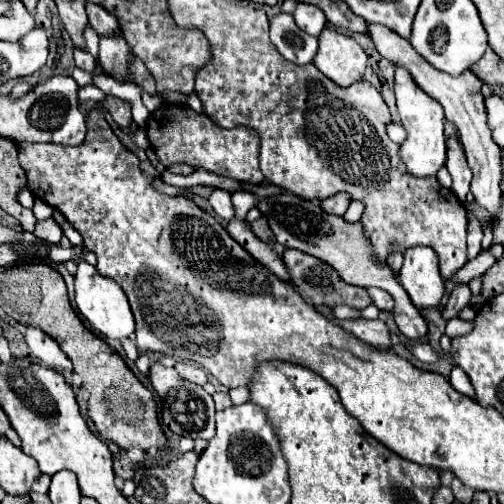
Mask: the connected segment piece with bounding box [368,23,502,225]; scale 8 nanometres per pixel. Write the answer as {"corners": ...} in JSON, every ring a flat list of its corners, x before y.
{"corners":[[372,23,368,25,368,29,370,29,370,37,372,37,378,53,382,57,386,57,388,61,396,63,396,65,408,67,412,77,416,79,416,85,444,107,446,119,450,123,454,123,454,127,458,129,460,143,464,147,464,153,466,153,466,159,468,159,468,167,474,173,472,183,470,183,474,203,478,203,482,209,488,211,488,223,494,225,496,217,498,217,498,213,502,209,502,193,500,193,500,187,498,187,498,183,500,183,500,147,492,141,492,135,490,135,490,129,488,129,488,123,486,123,484,97,480,93,482,81,472,71,464,71,458,77,444,75,444,73,432,69,432,65,428,65,412,49,412,45,406,39,402,39,400,35,396,35,394,31,390,31,390,29,382,27,382,25,372,25]]}

